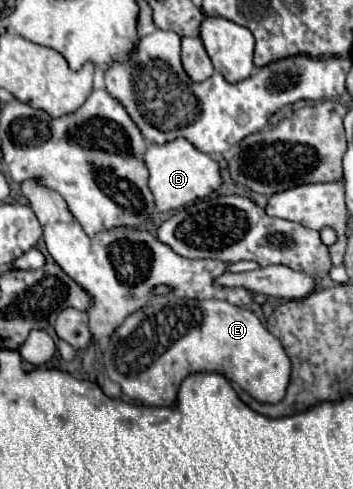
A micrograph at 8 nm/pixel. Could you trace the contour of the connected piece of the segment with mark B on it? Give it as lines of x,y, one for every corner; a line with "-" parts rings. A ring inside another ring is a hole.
176,138
168,144
162,144
162,146
150,144
144,160
150,170
148,186
156,198
158,212
176,210
184,204
198,200
198,198
206,198
222,186
220,164
214,158
210,158
208,154
200,152
194,144
186,142
186,138

